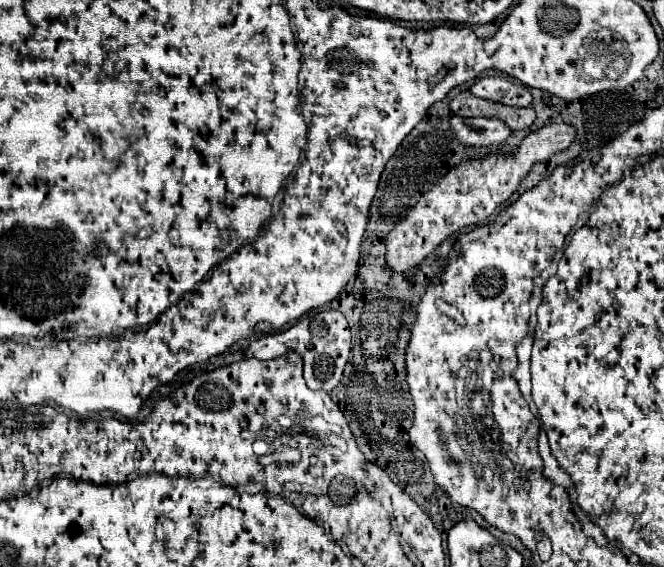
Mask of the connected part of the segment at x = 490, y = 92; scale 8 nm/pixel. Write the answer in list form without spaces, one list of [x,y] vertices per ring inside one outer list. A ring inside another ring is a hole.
[[[483,77],[475,85],[471,85],[469,91],[477,97],[501,101],[505,105],[515,105],[515,107],[531,105],[531,93],[527,91],[527,87],[503,77]]]

